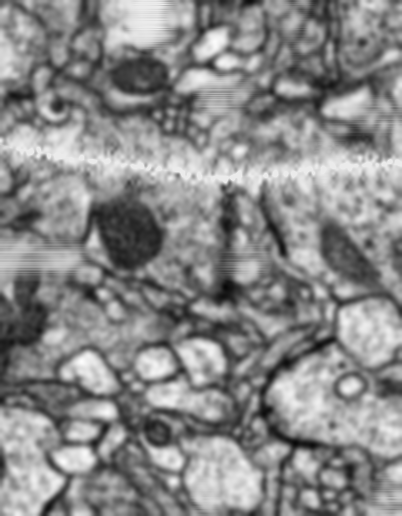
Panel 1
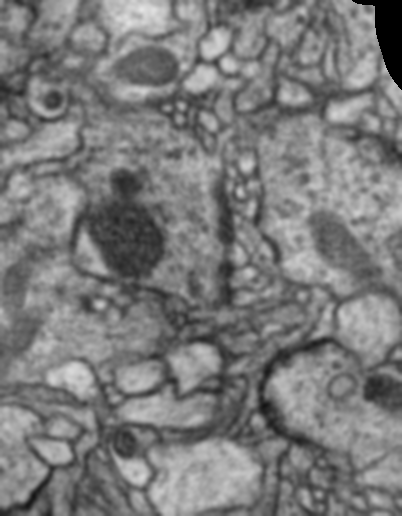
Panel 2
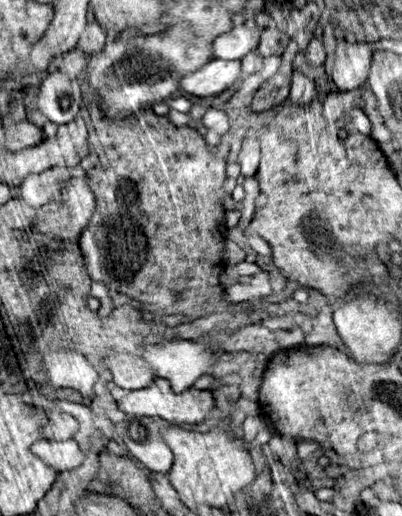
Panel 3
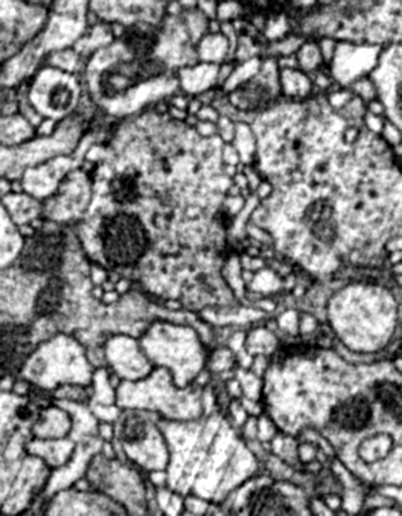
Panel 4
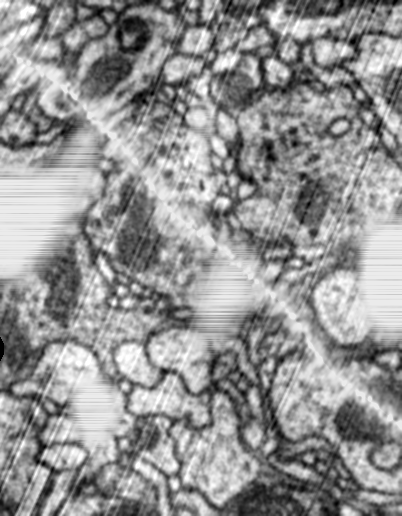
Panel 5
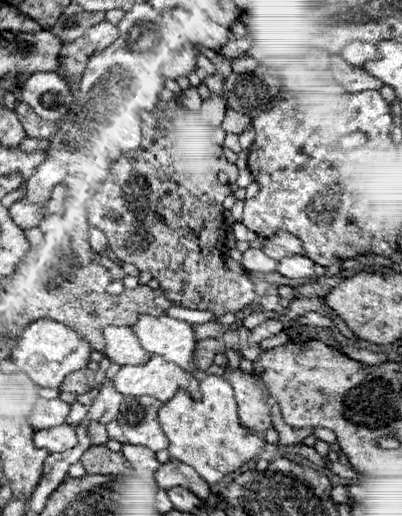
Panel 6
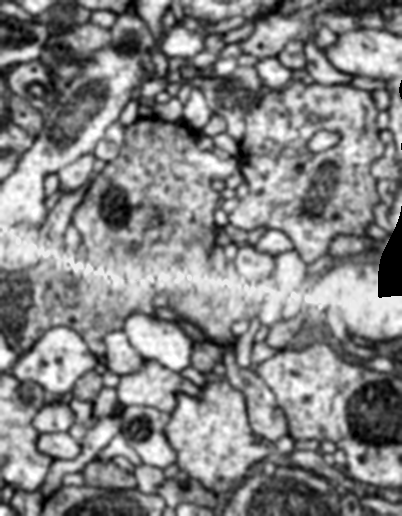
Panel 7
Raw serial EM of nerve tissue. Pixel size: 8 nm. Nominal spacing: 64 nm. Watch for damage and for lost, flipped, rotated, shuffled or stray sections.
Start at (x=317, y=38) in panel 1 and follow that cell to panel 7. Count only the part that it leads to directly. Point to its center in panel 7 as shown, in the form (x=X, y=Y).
(x=293, y=57)

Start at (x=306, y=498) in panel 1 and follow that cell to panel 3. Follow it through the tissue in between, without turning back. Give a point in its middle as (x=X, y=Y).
(x=309, y=503)

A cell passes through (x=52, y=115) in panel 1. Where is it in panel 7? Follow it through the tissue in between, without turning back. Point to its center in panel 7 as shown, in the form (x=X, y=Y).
(x=31, y=81)

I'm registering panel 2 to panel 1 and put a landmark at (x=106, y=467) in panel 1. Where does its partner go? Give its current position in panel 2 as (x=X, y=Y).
(x=80, y=466)

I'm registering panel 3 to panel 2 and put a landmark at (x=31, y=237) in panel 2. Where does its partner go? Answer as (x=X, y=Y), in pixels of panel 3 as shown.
(x=43, y=239)

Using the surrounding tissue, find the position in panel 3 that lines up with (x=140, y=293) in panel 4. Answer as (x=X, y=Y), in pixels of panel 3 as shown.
(x=134, y=309)

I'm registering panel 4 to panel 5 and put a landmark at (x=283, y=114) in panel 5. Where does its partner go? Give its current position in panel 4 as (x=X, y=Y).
(x=299, y=120)

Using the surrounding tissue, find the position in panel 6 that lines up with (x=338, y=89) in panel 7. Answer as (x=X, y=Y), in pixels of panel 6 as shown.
(x=362, y=92)

